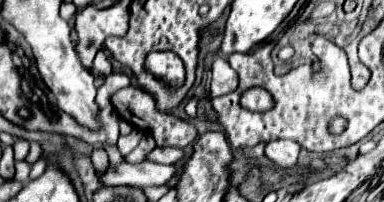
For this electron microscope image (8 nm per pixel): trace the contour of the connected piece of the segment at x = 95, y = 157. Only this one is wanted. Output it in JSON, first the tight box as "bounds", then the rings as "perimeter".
{"bounds":[91,148,109,177],"perimeter":[[[104,148],[94,150],[91,154],[91,161],[97,177],[100,177],[109,165],[108,155]]]}

